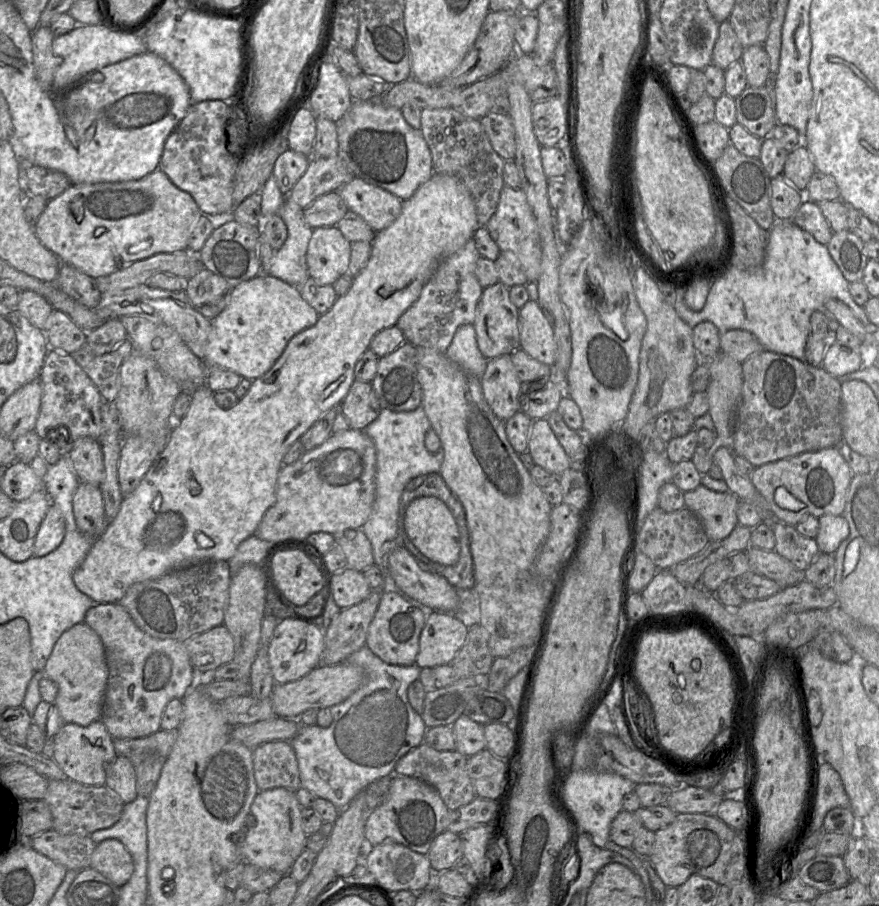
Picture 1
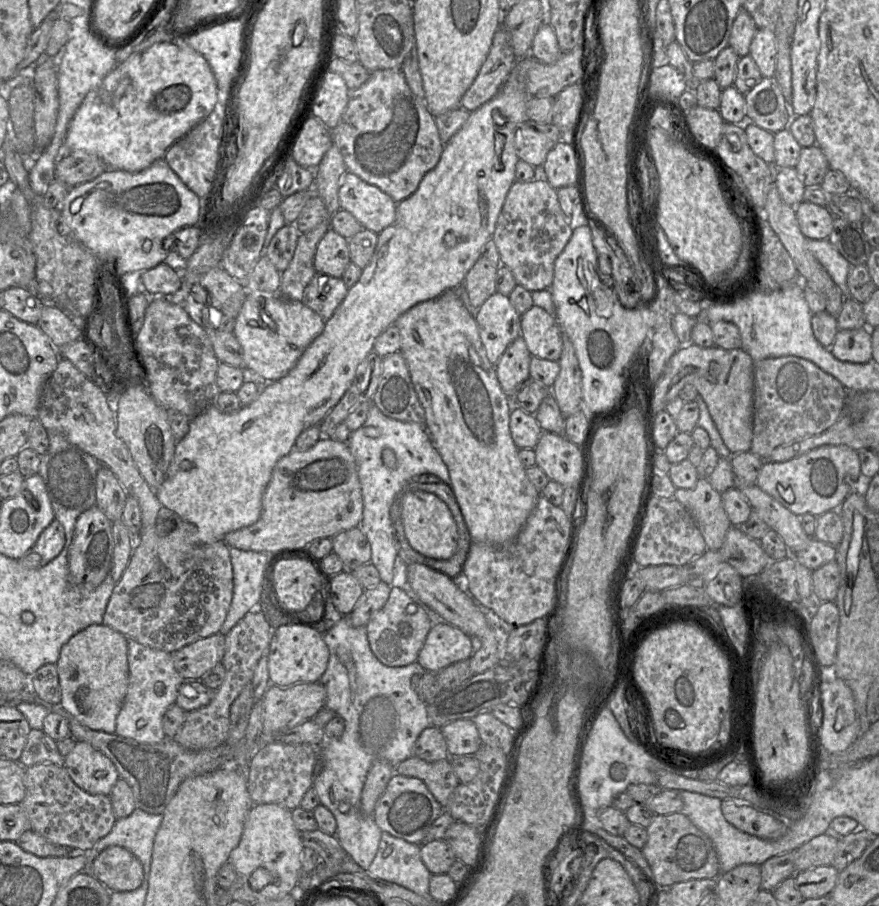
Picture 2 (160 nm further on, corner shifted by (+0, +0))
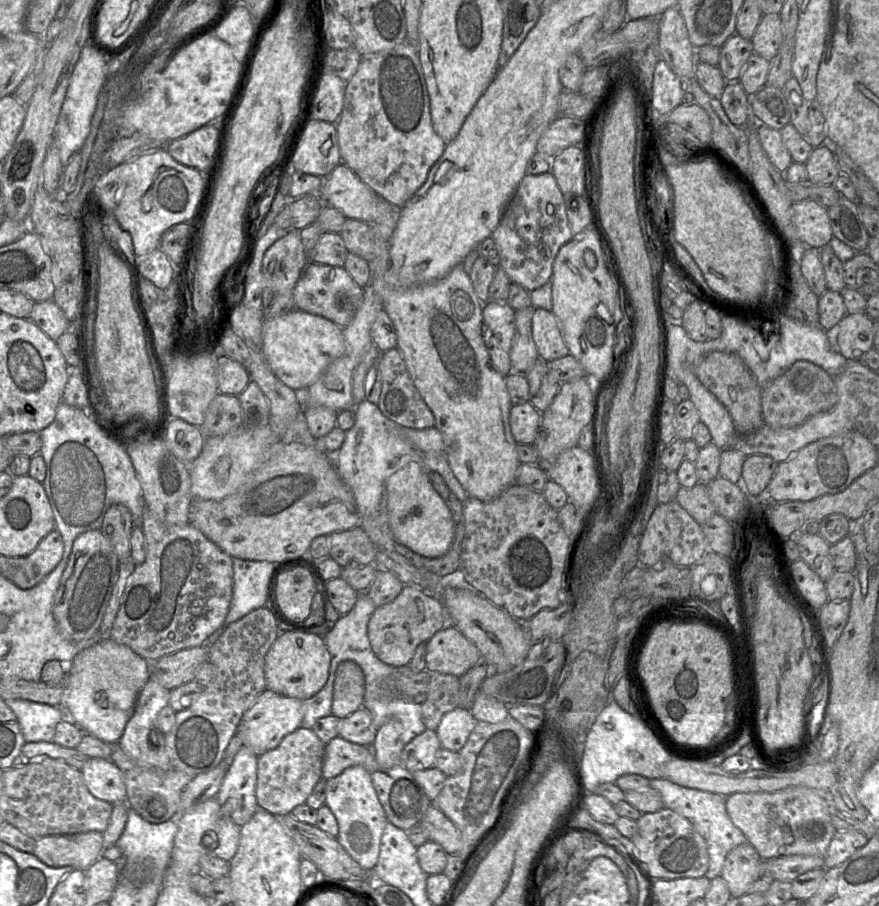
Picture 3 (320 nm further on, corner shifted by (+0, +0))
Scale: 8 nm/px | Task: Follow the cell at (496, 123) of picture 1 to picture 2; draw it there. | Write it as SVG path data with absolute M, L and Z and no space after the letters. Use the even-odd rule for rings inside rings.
M527 120L515 133L516 153L520 160L542 166L548 152L562 139L562 132L555 125Z

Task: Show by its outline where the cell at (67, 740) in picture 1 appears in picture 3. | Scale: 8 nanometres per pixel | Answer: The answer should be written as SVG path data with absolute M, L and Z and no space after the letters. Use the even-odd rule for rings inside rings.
M89 758L81 773L90 793L111 804L126 802L126 786L119 768L109 759Z

